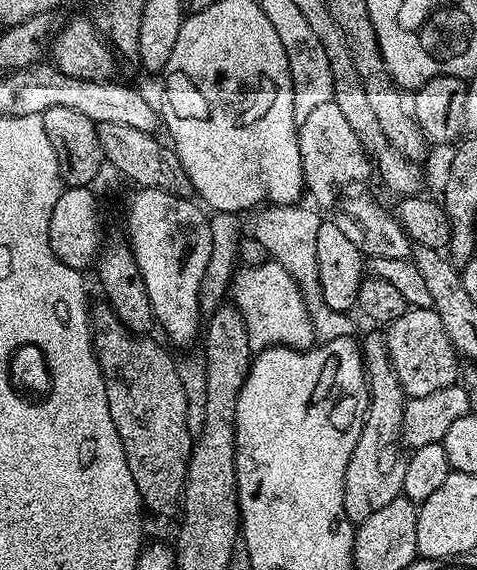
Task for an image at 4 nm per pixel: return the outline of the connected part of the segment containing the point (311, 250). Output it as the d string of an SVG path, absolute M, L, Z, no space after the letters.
M302 204L291 206L268 206L256 215L252 236L266 248L269 257L282 265L304 295L308 314L312 317L312 328L319 341L349 337L355 333L353 315L330 309L322 300L321 281L318 280L317 238L323 219L317 209L304 208Z

